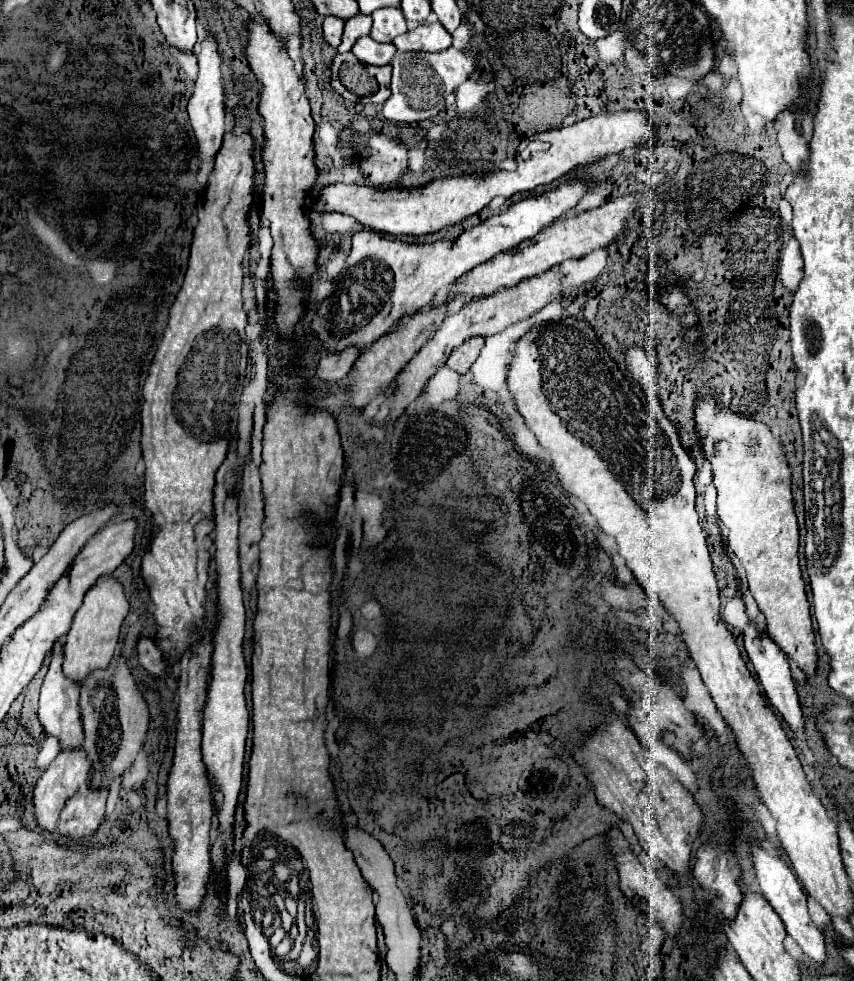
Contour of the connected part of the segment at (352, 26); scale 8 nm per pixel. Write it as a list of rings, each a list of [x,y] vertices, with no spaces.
[[[360,13],[360,15],[348,19],[346,27],[344,27],[342,43],[338,47],[338,53],[348,53],[360,37],[364,37],[364,35],[370,33],[370,27],[372,27],[372,17],[368,17],[368,15]]]

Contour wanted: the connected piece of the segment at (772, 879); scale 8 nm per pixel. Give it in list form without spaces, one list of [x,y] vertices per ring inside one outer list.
[[[752,847],[752,861],[754,861],[754,869],[756,869],[756,877],[758,877],[758,885],[762,895],[768,899],[768,903],[772,905],[772,909],[780,915],[780,919],[786,925],[788,935],[800,945],[802,953],[812,959],[814,963],[826,963],[826,945],[824,945],[824,935],[822,931],[810,921],[808,915],[808,901],[806,901],[806,893],[802,889],[802,885],[798,883],[794,871],[790,869],[786,859],[780,857],[772,857],[764,847]]]

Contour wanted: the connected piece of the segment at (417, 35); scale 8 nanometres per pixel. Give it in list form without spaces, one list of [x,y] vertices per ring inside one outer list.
[[[432,23],[432,25],[420,25],[414,31],[406,31],[404,35],[396,37],[392,43],[400,51],[436,53],[448,49],[452,45],[452,37],[444,27],[440,27],[440,23]]]

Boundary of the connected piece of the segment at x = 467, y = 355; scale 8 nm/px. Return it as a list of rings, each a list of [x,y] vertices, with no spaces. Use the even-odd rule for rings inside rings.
[[[472,337],[468,339],[468,343],[462,343],[460,347],[456,347],[456,351],[452,351],[452,355],[448,357],[446,365],[458,373],[466,373],[470,371],[472,363],[478,359],[480,349],[484,345],[484,337]]]

